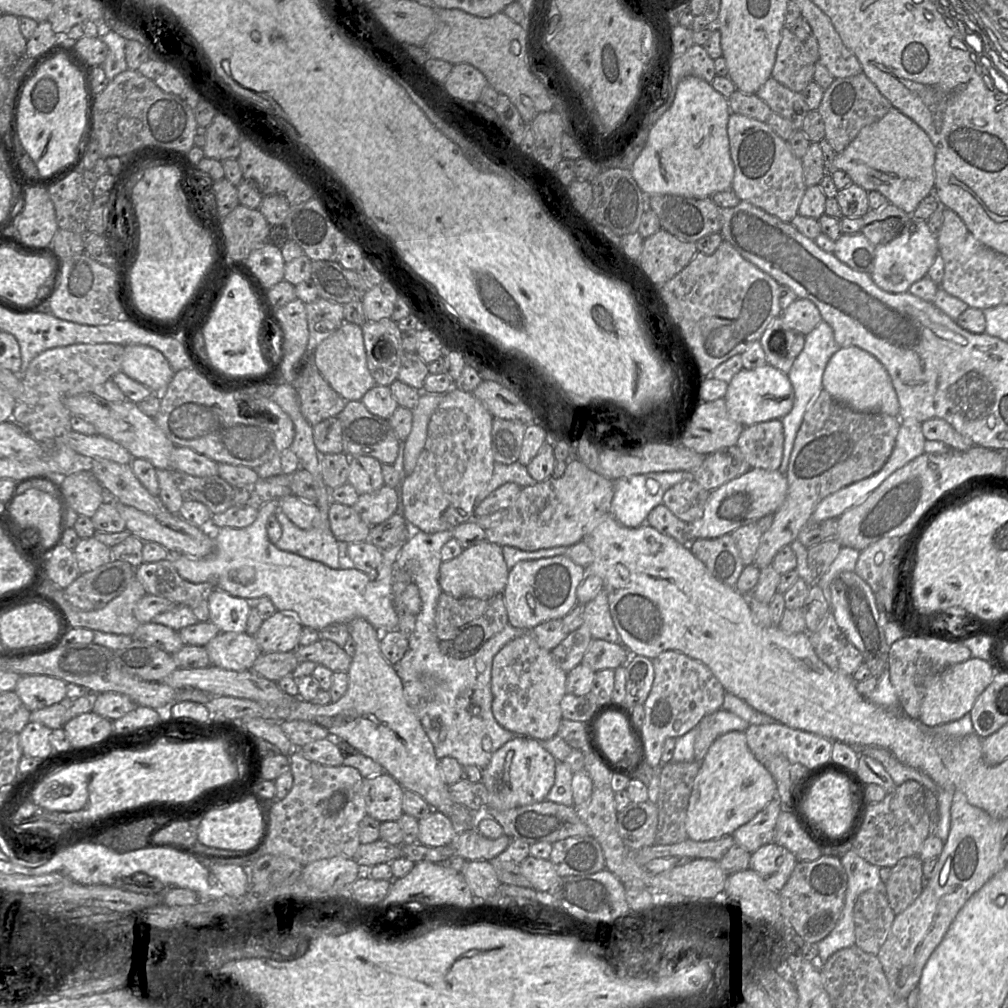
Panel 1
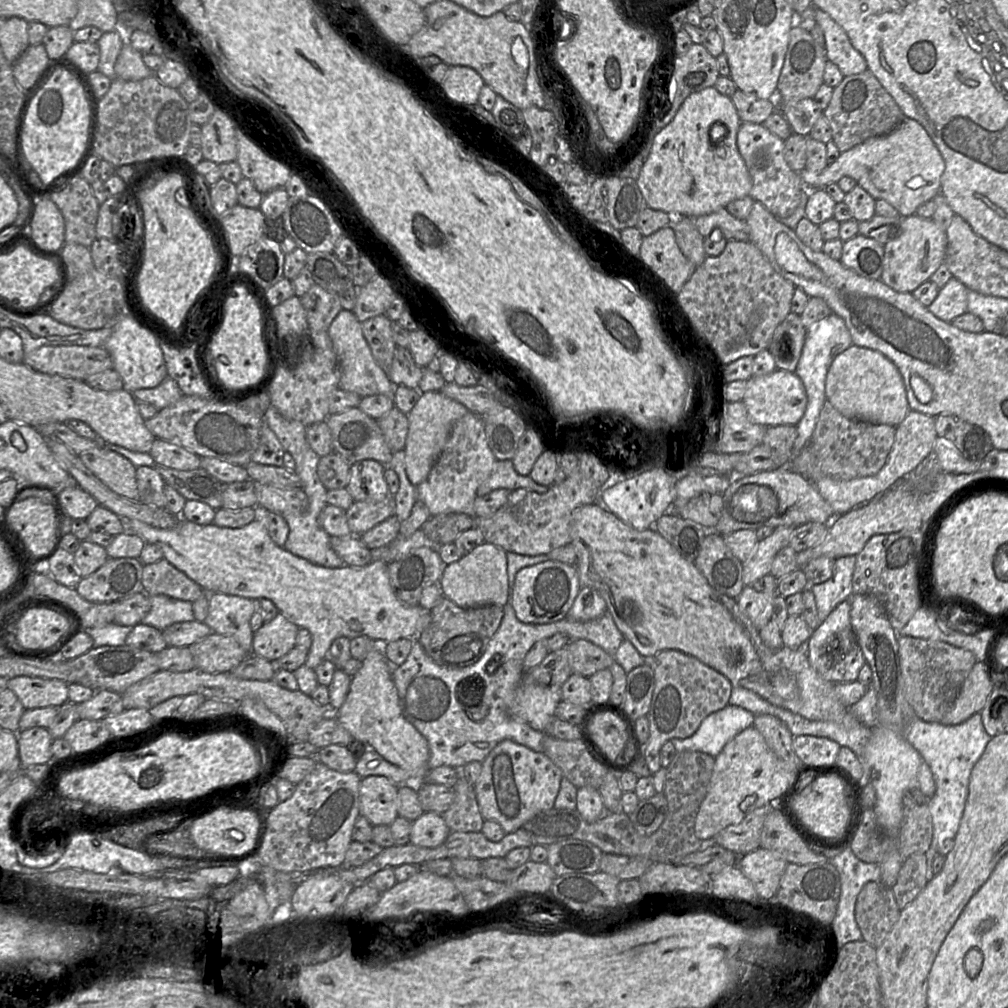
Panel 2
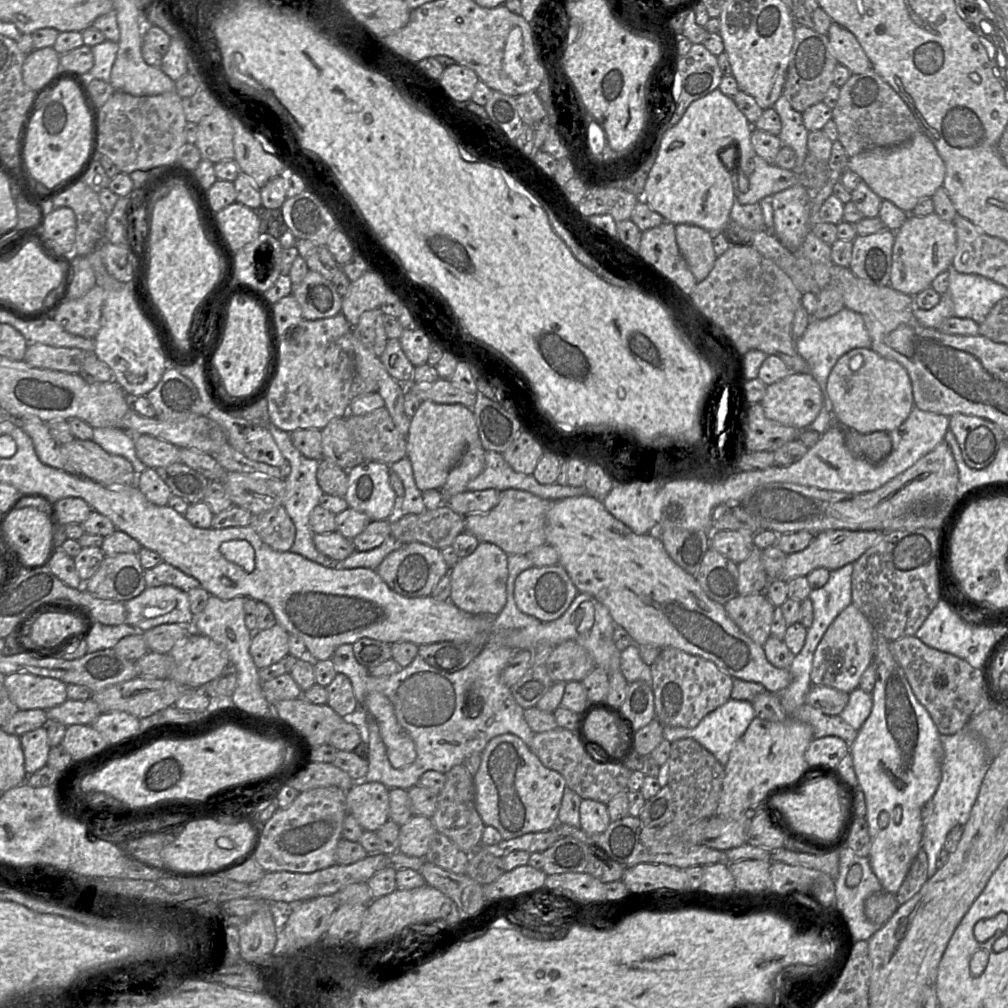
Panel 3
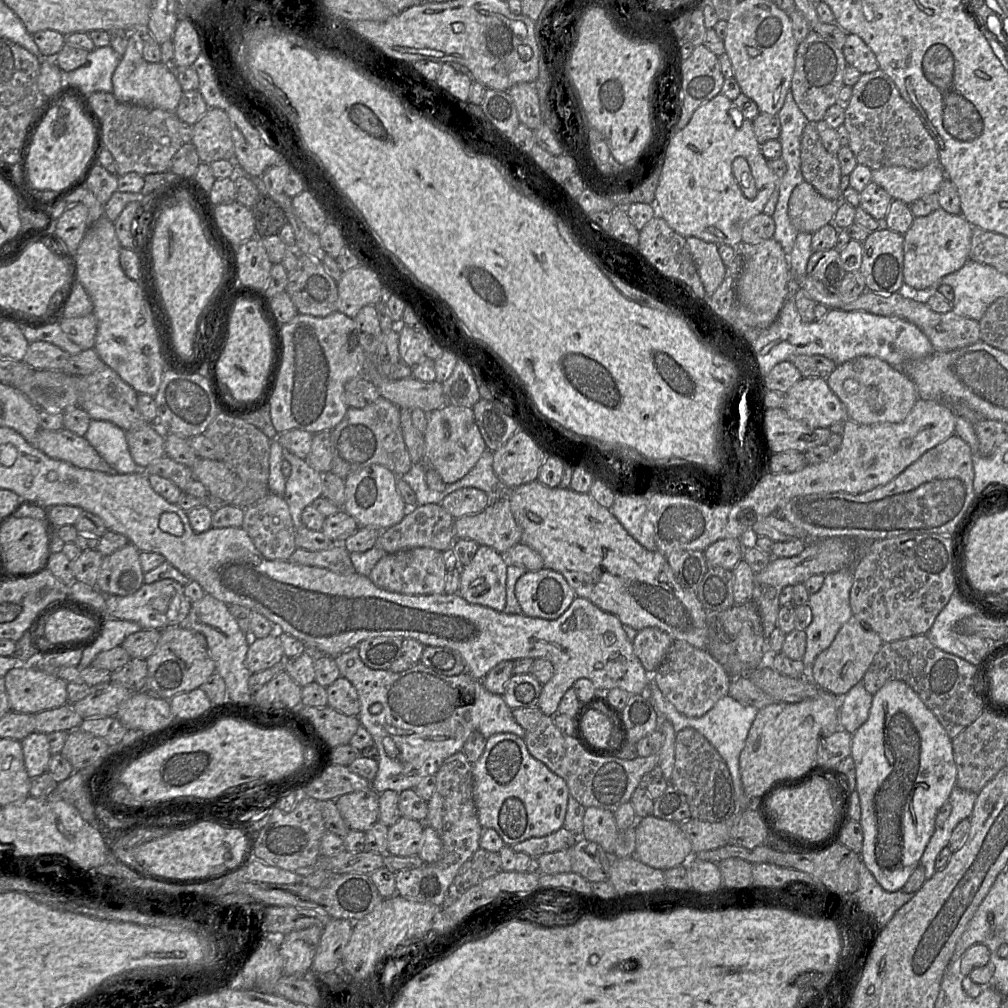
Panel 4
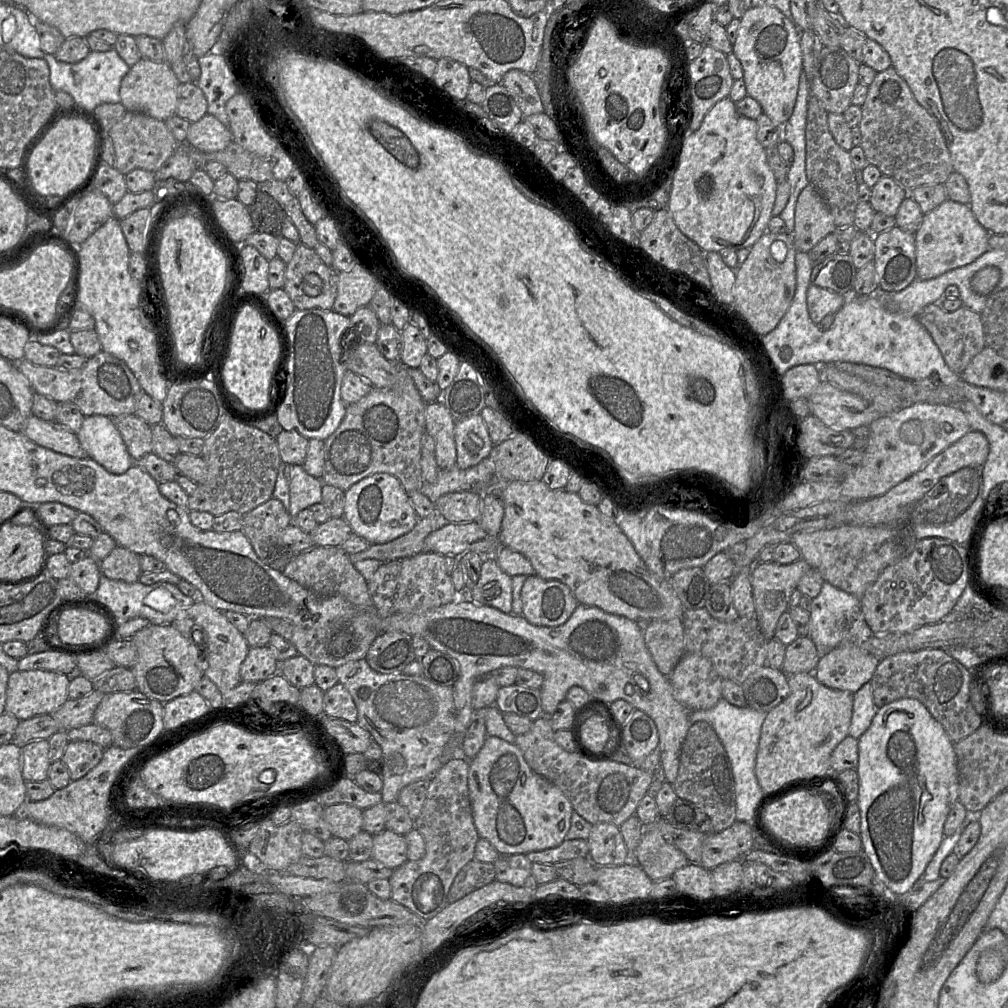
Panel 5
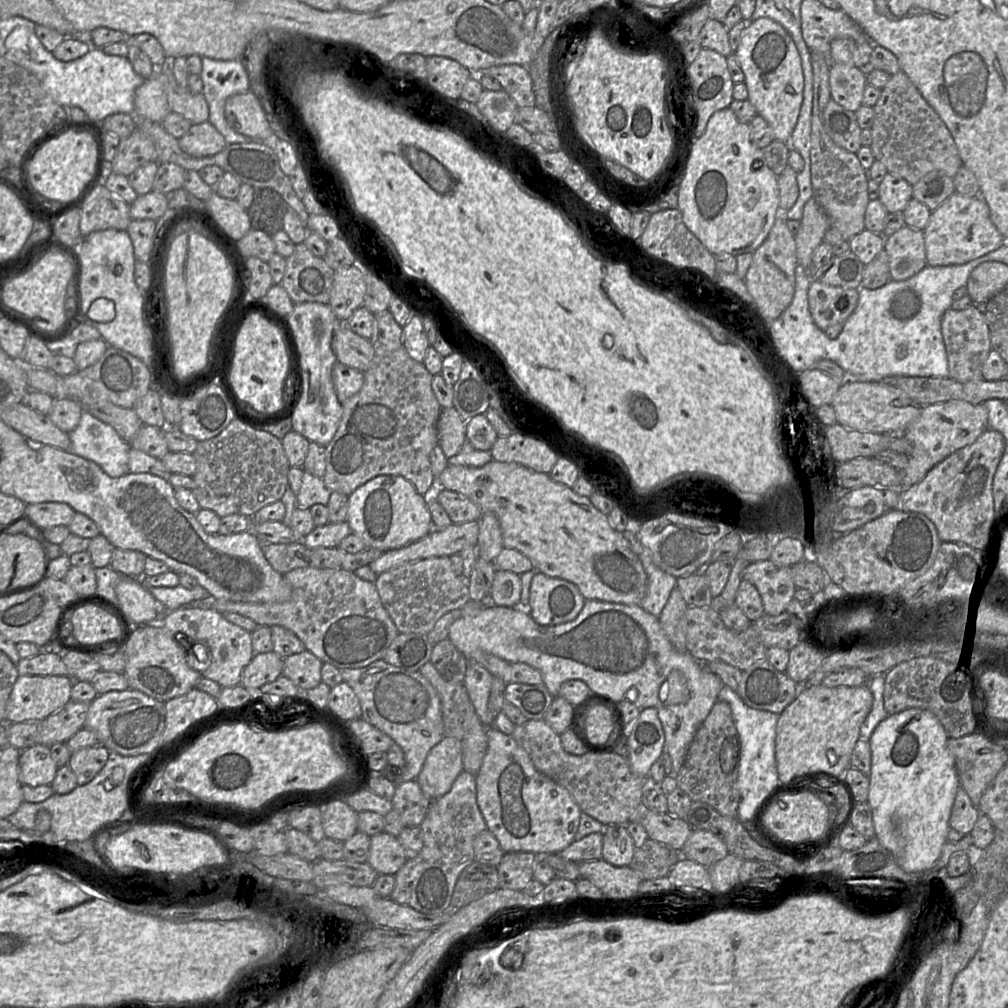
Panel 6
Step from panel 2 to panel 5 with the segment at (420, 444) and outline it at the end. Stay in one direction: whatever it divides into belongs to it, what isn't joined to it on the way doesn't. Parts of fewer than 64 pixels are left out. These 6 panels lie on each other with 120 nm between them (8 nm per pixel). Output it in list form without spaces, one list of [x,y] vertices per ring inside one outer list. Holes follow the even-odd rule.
[[[480,414],[456,421],[454,427],[456,466],[467,469],[489,457],[493,448],[488,429]]]

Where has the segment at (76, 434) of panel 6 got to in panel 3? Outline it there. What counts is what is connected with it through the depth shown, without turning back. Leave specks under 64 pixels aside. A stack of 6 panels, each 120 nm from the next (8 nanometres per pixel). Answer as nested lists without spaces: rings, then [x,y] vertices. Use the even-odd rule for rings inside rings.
[[[93,428],[92,440],[107,453],[127,459],[136,475],[147,469],[136,455],[134,435],[131,433],[119,428]]]

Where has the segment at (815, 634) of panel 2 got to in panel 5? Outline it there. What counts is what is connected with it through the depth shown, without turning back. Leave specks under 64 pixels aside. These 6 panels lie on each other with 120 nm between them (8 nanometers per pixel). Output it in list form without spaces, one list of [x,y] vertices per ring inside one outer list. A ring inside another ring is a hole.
[[[846,641],[821,655],[813,673],[829,688],[855,693],[871,680],[879,661],[853,642]]]

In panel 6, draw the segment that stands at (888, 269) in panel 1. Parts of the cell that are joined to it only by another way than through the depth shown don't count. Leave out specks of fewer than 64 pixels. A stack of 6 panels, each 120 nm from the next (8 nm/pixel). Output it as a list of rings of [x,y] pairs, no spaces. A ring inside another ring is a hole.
[[[957,192],[931,212],[923,233],[929,266],[962,265],[998,249],[1005,243],[1003,235],[990,218],[986,201],[980,195],[968,197]]]

